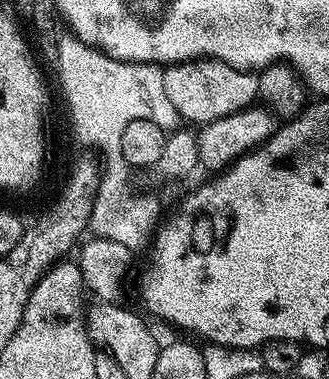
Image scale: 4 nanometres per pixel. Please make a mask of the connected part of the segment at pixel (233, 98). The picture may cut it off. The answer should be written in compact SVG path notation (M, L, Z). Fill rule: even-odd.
M201 57L198 61L179 61L175 65L163 69L165 96L177 107L180 118L195 127L207 125L210 121L225 119L225 115L233 115L237 111L246 109L248 105L256 104L259 96L259 79L254 72L238 69L224 61L215 61L212 57Z

